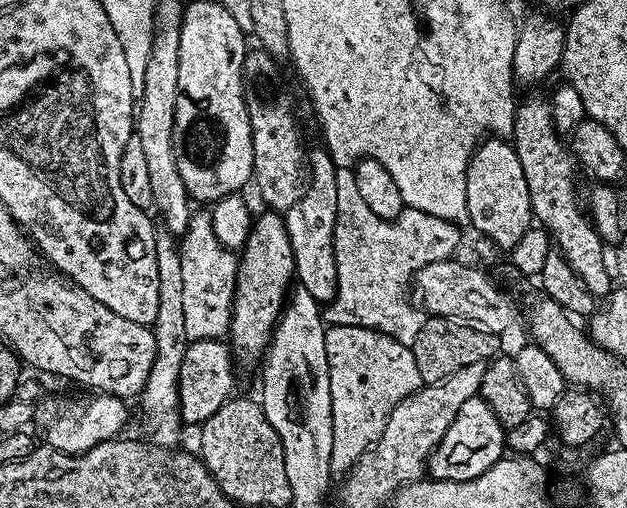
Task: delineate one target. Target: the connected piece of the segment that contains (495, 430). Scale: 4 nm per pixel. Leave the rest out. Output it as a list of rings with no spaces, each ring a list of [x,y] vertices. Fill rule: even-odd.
[[[480,395],[467,399],[467,403],[459,407],[459,415],[451,419],[451,427],[447,427],[443,439],[439,439],[437,450],[430,455],[428,476],[434,481],[462,481],[475,479],[475,475],[483,475],[483,471],[487,471],[506,456],[506,432]]]

